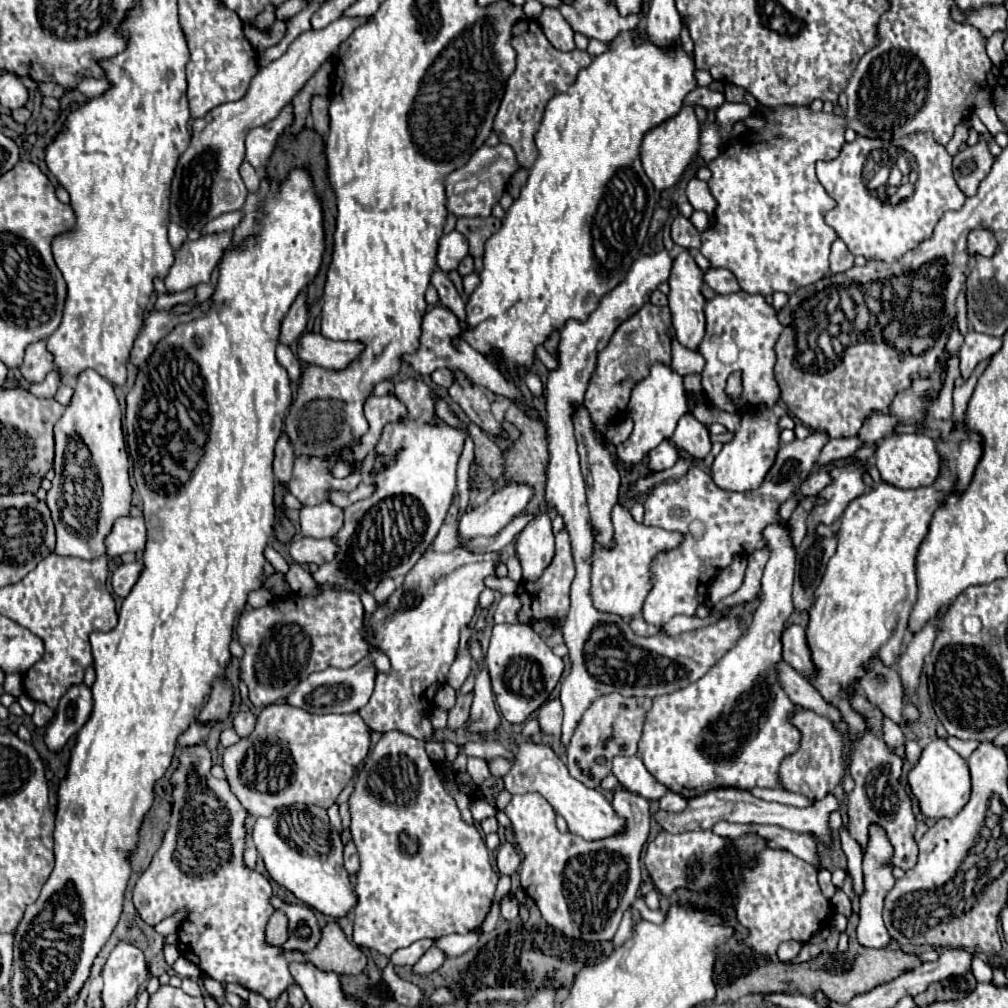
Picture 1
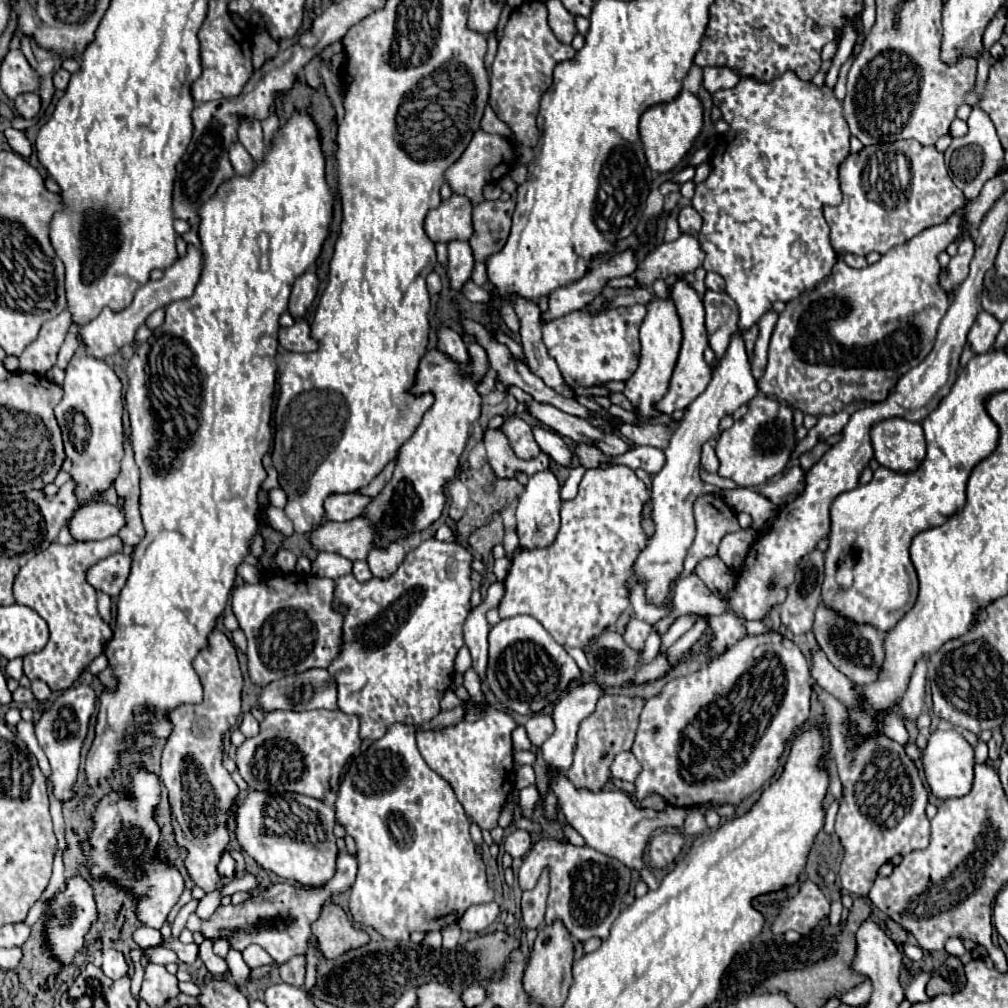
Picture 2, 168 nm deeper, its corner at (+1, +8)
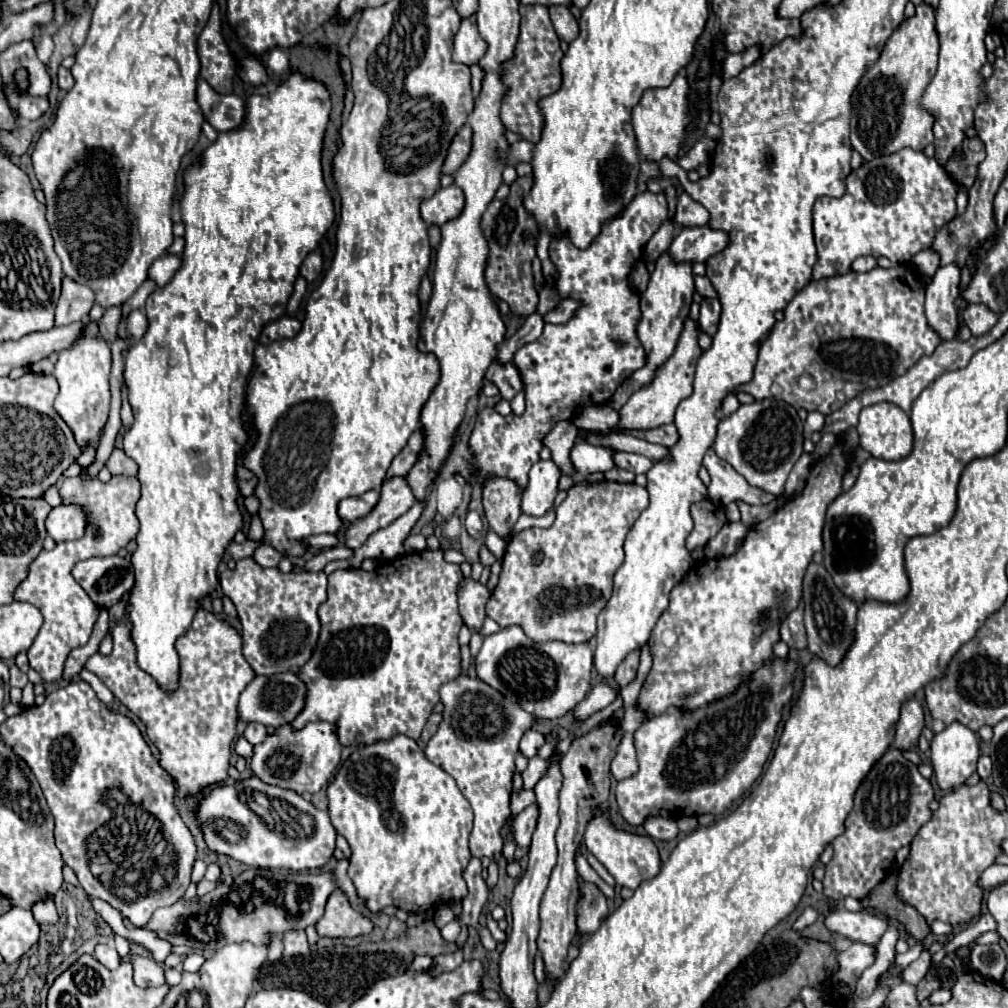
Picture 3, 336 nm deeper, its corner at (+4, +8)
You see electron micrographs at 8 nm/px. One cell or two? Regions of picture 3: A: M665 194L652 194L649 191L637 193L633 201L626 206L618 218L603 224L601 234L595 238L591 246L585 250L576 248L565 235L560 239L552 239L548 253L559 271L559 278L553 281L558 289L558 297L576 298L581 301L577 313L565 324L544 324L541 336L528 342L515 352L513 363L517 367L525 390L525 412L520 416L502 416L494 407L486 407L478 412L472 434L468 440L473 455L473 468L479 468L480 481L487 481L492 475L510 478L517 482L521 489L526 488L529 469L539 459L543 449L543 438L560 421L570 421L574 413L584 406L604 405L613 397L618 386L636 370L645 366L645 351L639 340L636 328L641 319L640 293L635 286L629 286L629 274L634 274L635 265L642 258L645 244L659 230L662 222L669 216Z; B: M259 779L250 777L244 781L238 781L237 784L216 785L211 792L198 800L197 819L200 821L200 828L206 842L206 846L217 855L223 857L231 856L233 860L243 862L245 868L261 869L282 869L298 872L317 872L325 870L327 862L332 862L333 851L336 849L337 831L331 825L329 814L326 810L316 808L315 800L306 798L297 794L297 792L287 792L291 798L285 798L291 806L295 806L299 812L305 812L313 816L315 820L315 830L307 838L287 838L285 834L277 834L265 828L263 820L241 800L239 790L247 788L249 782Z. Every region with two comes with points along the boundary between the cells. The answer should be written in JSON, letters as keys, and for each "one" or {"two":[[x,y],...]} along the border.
{"A":"one","B":"one"}

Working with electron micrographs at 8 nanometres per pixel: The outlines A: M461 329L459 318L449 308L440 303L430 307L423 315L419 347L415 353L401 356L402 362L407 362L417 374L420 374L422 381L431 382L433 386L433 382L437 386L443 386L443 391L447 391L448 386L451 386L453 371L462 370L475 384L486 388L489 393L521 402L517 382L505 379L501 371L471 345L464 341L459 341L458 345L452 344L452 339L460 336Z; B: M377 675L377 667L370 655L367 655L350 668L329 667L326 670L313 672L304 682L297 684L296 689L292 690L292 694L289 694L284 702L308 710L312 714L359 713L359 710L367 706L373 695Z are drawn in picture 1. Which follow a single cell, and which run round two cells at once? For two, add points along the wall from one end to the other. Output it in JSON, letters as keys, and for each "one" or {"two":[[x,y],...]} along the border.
{"A":{"two":[[452,372],[446,367],[435,369],[429,375],[429,381]]},"B":"one"}

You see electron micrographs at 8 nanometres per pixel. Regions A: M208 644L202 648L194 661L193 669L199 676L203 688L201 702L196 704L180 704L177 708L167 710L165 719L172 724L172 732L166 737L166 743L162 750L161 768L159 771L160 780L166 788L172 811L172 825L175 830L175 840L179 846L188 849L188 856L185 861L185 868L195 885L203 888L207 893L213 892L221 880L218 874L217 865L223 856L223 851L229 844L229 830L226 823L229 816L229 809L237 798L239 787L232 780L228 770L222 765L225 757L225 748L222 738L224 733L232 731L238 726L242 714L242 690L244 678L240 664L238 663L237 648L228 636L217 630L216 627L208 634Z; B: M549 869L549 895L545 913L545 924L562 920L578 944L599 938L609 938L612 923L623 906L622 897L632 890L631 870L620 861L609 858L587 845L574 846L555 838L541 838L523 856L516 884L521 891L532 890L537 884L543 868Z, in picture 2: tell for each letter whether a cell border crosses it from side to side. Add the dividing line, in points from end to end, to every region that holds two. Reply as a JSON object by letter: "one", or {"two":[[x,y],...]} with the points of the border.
{"A":"one","B":"one"}

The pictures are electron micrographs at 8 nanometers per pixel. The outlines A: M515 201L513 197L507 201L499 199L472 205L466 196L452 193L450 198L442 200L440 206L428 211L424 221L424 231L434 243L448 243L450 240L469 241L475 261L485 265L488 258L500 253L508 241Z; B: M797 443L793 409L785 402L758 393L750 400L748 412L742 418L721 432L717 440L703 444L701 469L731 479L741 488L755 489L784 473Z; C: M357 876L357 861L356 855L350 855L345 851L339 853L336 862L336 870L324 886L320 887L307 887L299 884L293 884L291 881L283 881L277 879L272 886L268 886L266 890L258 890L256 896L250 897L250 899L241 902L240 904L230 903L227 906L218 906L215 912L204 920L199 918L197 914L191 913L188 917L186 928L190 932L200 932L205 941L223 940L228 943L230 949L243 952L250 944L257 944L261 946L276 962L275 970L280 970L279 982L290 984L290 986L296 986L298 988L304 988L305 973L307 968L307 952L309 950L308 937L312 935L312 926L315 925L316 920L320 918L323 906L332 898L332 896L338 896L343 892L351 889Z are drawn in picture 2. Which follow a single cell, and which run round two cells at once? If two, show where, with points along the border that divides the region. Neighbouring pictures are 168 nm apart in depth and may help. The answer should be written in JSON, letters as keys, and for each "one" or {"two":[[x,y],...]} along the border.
{"A":{"two":[[473,205],[471,211],[472,233],[468,238],[469,240]]},"B":{"two":[[715,440],[714,450],[719,461],[717,472]]},"C":{"two":[[305,956],[303,954],[294,954],[276,965]]}}

